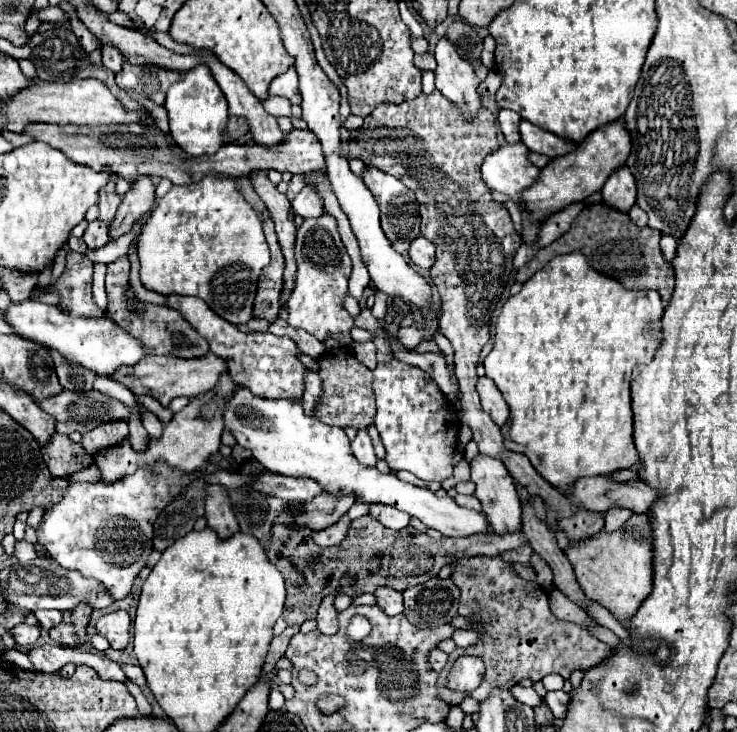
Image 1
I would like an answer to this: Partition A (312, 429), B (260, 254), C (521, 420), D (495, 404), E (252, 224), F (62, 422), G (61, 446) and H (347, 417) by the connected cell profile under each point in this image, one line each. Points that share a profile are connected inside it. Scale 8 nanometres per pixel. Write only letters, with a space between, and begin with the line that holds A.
A
B E
C
D
F
G
H

